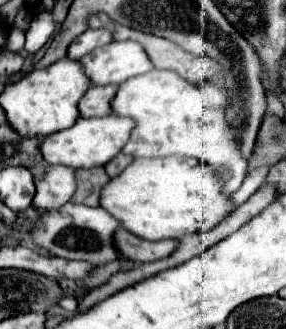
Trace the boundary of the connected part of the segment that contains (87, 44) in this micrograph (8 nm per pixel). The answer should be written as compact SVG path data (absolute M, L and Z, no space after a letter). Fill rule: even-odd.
M86 30L80 34L68 48L68 58L70 60L80 60L84 54L90 54L98 46L106 46L112 42L112 32L110 30Z

